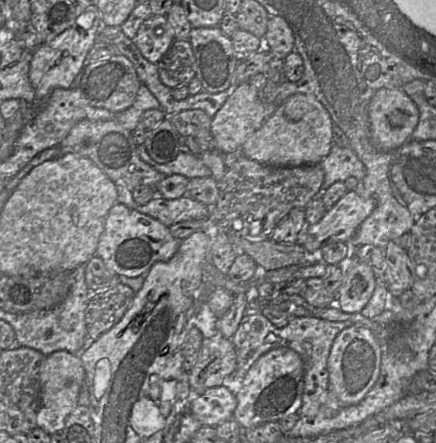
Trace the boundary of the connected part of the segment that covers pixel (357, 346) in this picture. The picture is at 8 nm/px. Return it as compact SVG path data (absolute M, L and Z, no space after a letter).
M362 325L343 329L334 339L327 367L331 390L343 405L359 403L375 385L380 375L381 346L373 331Z

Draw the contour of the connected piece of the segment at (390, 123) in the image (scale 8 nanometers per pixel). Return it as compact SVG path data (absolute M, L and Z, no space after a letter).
M382 88L370 100L368 120L373 145L381 151L394 151L412 140L412 133L418 124L419 112L402 88Z

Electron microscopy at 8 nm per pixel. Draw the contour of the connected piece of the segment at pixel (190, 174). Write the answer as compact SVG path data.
M138 145L138 153L141 159L165 176L183 175L188 179L195 177L210 177L211 170L207 167L200 156L195 156L189 152L180 152L171 162L160 164L155 162L148 154L145 146Z

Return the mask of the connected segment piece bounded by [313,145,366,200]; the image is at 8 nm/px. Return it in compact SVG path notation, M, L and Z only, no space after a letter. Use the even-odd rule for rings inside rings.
M332 145L329 154L318 164L324 172L324 180L313 200L320 200L326 190L335 182L344 182L353 177L362 180L366 170L363 163L350 147Z

